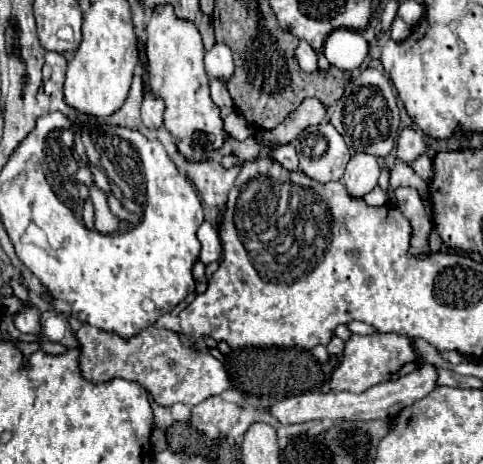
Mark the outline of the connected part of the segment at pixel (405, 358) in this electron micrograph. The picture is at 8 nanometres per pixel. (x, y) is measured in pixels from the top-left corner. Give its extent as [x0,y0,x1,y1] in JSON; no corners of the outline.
[331,332,419,392]

